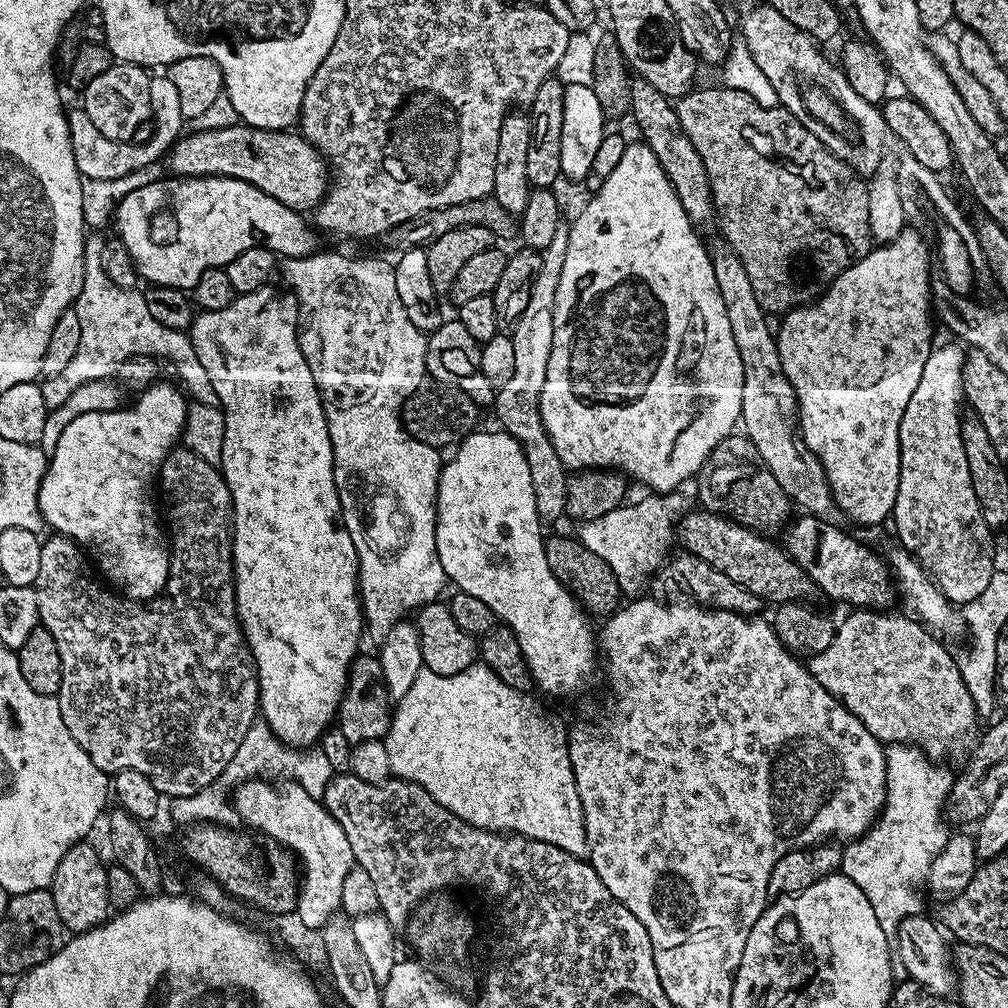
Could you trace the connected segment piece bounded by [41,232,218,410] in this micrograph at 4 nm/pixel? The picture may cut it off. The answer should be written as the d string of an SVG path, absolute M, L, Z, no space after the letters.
M94 232L84 240L84 285L80 288L72 310L78 316L81 337L77 353L74 354L61 377L47 377L41 383L44 402L48 408L62 406L66 399L86 382L109 379L118 370L118 365L134 355L152 356L157 360L168 360L178 376L177 381L191 401L202 405L218 406L210 376L203 369L198 354L194 351L191 337L155 321L141 291L118 287L113 283L104 266L103 251L106 238Z

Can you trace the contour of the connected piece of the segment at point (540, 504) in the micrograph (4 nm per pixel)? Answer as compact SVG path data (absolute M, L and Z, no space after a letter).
M561 222L550 246L540 252L542 266L538 266L538 274L532 278L530 302L526 302L526 310L517 316L510 332L514 342L514 374L510 374L505 384L499 385L494 405L494 413L500 419L499 427L510 433L524 451L526 466L530 466L530 483L534 485L534 506L544 522L565 515L566 482L569 478L563 462L558 458L558 452L554 450L554 444L542 426L540 414L542 382L546 382L546 362L550 360L554 342L554 298L558 294L558 278L562 278L562 265L566 263L568 229L569 225Z

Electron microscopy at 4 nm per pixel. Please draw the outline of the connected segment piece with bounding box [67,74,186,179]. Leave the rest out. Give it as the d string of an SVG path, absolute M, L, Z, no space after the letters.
M156 74L150 82L150 106L152 107L151 119L156 121L154 138L145 144L121 142L119 140L107 140L94 127L94 122L83 110L67 113L68 129L71 130L70 142L76 168L83 179L114 179L123 178L141 170L144 166L159 161L171 149L172 145L180 139L186 128L186 121L182 114L182 106L178 99L174 82L170 82L167 74Z

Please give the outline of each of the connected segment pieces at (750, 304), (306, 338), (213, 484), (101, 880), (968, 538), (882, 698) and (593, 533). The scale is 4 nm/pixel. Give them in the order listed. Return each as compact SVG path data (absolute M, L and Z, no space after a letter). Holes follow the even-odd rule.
M716 238L710 244L710 255L714 266L714 278L718 282L718 290L724 299L726 306L726 318L730 318L730 330L734 334L734 343L738 346L738 355L742 358L742 410L740 418L742 421L743 435L754 442L756 452L770 466L770 474L778 478L778 486L786 490L786 494L792 499L793 505L800 504L805 513L821 518L831 517L834 512L834 501L832 491L828 485L828 479L824 473L824 467L820 464L817 456L802 447L801 437L798 435L798 409L796 406L796 395L794 388L790 386L790 380L784 373L782 358L778 358L778 346L776 345L776 332L768 325L769 317L758 306L758 298L754 298L754 290L750 287L750 278L746 275L746 268L734 254L734 250L723 238Z
M317 250L310 256L285 259L282 276L283 272L283 283L300 307L300 349L306 358L306 366L310 366L310 374L314 374L328 423L342 519L350 526L348 533L360 563L358 591L361 601L377 600L380 603L376 617L370 620L370 628L380 634L397 618L403 617L403 612L411 613L425 604L439 601L440 591L446 585L442 562L438 562L436 553L436 491L442 456L426 442L418 442L412 437L400 420L400 407L426 378L424 363L428 336L406 318L402 298L398 298L396 269L391 263L355 260L340 252ZM395 500L404 515L405 528L404 537L397 544L396 516L392 513Z
M177 446L160 467L158 500L159 503L160 500L164 503L162 516L166 521L167 535L170 537L170 555L168 581L160 595L153 600L130 600L123 594L117 594L111 587L105 586L101 577L94 571L93 565L91 563L88 565L84 561L85 553L81 545L70 537L59 534L49 535L49 540L45 539L42 543L42 562L38 566L38 578L34 587L38 594L40 623L43 628L50 630L50 634L54 634L54 642L58 642L58 654L62 658L62 686L58 699L62 710L62 722L66 722L66 730L70 730L74 742L78 742L78 746L82 746L82 750L90 754L90 762L94 762L94 766L98 766L103 772L115 774L122 770L138 770L138 774L146 774L146 778L154 782L154 786L161 794L173 798L194 794L217 783L219 776L226 770L230 758L234 758L238 746L242 746L242 738L246 738L246 730L250 730L252 723L258 719L260 687L256 681L256 663L252 660L252 651L248 649L248 640L244 636L243 628L240 627L240 618L236 615L236 576L232 573L230 535L232 495L224 481L224 473L217 465L198 458L198 454L194 454L190 449Z
M81 842L70 846L70 850L62 854L62 862L58 862L58 870L54 870L50 889L54 906L58 909L58 918L62 918L65 929L72 934L88 932L104 923L110 916L106 890L108 868L100 861L95 846L88 843Z
M951 342L952 344L944 344L941 346L933 347L932 353L930 354L930 358L926 358L926 367L922 369L922 379L918 381L918 386L914 390L914 395L910 397L910 403L906 405L906 414L902 414L902 426L900 427L900 477L898 478L898 494L896 495L896 501L894 502L894 506L892 507L892 515L890 517L891 523L896 523L896 536L898 539L899 547L906 549L908 553L911 554L915 560L920 563L920 565L924 568L924 571L931 576L934 583L940 587L942 590L942 594L946 597L946 599L951 600L953 605L963 606L965 604L969 604L974 598L978 598L978 594L982 594L982 590L986 590L986 585L990 583L990 578L993 574L992 567L992 555L994 549L994 541L992 542L992 536L994 536L993 529L988 528L986 526L986 518L982 518L982 510L978 510L978 498L974 498L974 486L970 482L970 466L966 463L966 446L964 445L964 435L962 434L962 430L960 429L960 421L962 419L962 411L960 412L960 404L962 408L962 401L964 400L964 357L966 355L965 349L961 347L959 343Z
M870 608L849 611L849 616L839 621L834 642L830 642L826 650L811 653L806 667L814 679L838 697L881 744L918 746L929 760L940 762L963 736L975 730L976 703L962 678L957 657L952 657L919 620L892 611Z
M677 490L667 494L648 494L645 500L640 500L637 504L625 502L620 507L610 510L610 514L602 514L602 518L585 520L579 525L578 539L582 542L582 546L586 546L586 550L594 550L594 554L598 554L598 558L602 558L602 562L606 562L606 566L610 566L610 570L614 570L614 574L620 580L621 593L639 593L636 591L651 576L655 577L665 561L669 559L670 553L673 551L672 540L674 544L674 537L678 532L678 521L686 511L682 493L683 491Z

